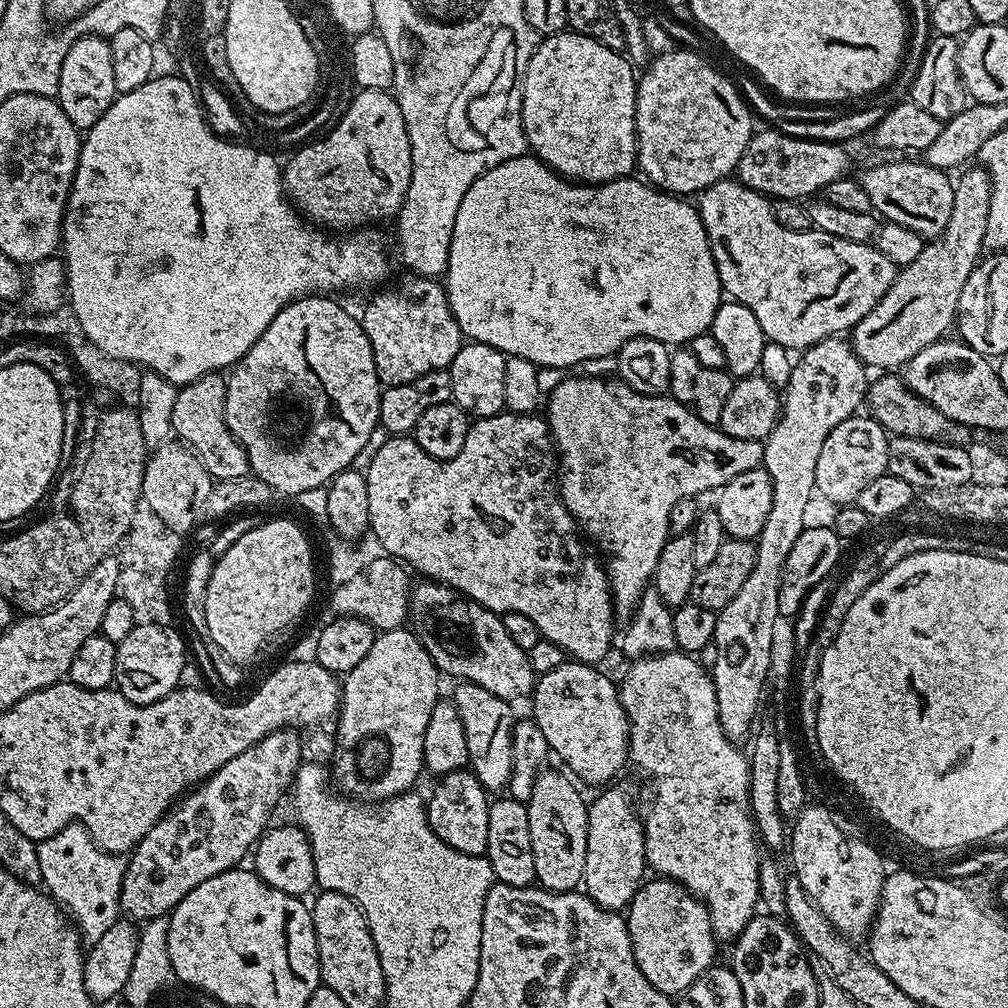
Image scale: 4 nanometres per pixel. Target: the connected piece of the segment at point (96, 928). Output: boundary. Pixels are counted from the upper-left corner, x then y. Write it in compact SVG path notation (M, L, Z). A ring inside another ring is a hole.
M79 822L68 824L58 834L41 841L37 848L39 850L41 883L45 886L48 894L67 912L73 925L81 934L81 941L88 946L96 944L99 938L102 938L102 935L110 930L113 922L119 919L121 885L125 876L127 861L121 855L102 851L94 843L92 835Z

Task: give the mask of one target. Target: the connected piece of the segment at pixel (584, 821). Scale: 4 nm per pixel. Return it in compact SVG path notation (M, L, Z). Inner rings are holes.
M545 766L536 773L530 798L526 801L530 846L534 850L536 884L547 892L575 892L584 883L589 801L584 800L583 794L575 788L577 785L560 772Z

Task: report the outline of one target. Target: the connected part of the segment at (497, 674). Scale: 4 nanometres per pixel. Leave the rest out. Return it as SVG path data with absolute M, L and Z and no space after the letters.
M427 578L421 579L419 582L420 585L417 583L411 589L409 598L410 628L420 639L422 646L426 646L437 669L445 677L460 676L456 678L461 681L474 682L478 686L482 686L482 690L490 690L490 694L498 694L498 698L503 700L515 702L515 700L522 699L523 696L525 699L536 687L538 676L530 666L527 652L522 651L510 639L510 634L506 634L503 619L497 613L482 607L478 602L462 598L460 593L454 591L453 588L448 588L445 584L438 584L435 580Z

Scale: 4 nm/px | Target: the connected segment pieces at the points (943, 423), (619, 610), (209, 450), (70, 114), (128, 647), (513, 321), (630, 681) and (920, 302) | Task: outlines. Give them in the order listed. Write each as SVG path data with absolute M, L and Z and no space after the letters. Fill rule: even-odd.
M880 374L871 381L866 395L867 407L870 415L883 427L885 432L892 436L917 436L923 440L938 440L941 442L951 442L961 446L971 445L973 429L967 428L965 424L955 424L946 414L942 414L930 402L918 398L910 391L908 385L896 374Z
M572 376L569 380L564 380L561 384L556 384L552 388L552 393L547 393L546 419L548 421L548 431L551 435L553 445L558 457L558 491L560 500L566 506L566 510L572 515L576 522L577 529L589 541L593 540L602 551L608 555L606 571L608 574L608 587L612 590L612 607L617 621L627 622L631 620L634 610L640 601L640 595L649 587L650 581L655 577L658 558L662 554L662 546L670 538L668 527L670 526L670 509L682 498L700 498L703 492L718 490L730 478L738 478L738 474L746 474L746 470L754 470L761 467L764 462L764 441L751 440L750 438L734 438L730 434L721 432L714 424L702 422L689 408L682 406L671 395L647 396L638 394L630 386L626 386L623 380L613 378L613 380L603 380L600 376Z
M208 372L202 378L183 385L175 399L172 418L172 431L179 443L188 445L196 453L216 482L242 479L250 472L246 450L234 438L226 422L227 389L225 377L218 372Z
M91 34L81 37L81 40L73 39L69 43L68 52L62 58L55 98L73 126L79 130L87 130L95 126L98 118L106 114L106 110L110 110L118 93L114 84L114 66L110 58L109 41L103 36Z
M137 624L136 627L130 630L130 634L126 634L126 638L122 638L122 642L116 646L116 679L114 681L115 687L122 693L131 704L153 704L162 698L166 698L166 694L170 694L173 690L181 687L182 680L180 675L184 672L184 640L175 632L175 627L166 625L148 625Z
M522 154L518 158L503 160L498 166L488 168L486 174L479 176L470 190L464 192L462 202L456 208L454 230L448 241L448 270L442 280L448 294L450 310L465 337L478 344L494 346L505 357L526 358L547 370L572 368L575 364L600 360L603 356L615 357L622 345L639 336L654 338L669 346L684 346L695 336L709 331L714 314L722 303L722 289L697 205L687 204L684 201L687 199L669 194L643 179L632 179L611 180L605 184L577 182L560 175L549 164L543 164L534 154Z
M682 651L659 652L657 656L642 656L631 661L628 673L624 676L624 681L619 681L618 691L620 701L624 707L624 712L628 716L628 755L631 763L636 763L650 779L656 783L656 793L652 796L652 805L648 808L648 813L643 813L642 823L644 826L644 859L647 867L652 868L657 877L674 880L681 884L690 895L697 896L703 904L708 905L712 932L717 941L735 941L737 936L742 934L742 930L752 917L757 915L760 901L759 888L759 864L762 859L762 848L758 843L755 827L752 823L752 814L748 806L748 761L749 757L739 752L737 745L729 740L728 735L722 730L720 719L718 718L718 702L716 701L716 691L712 681L712 673L703 664L700 664L695 655Z
M968 166L954 180L954 207L950 210L950 222L946 222L946 230L924 245L922 254L914 258L914 262L903 265L897 271L890 290L886 290L883 298L850 330L850 343L856 357L869 369L900 370L914 358L914 354L926 350L926 346L935 340L943 340L950 329L957 323L956 311L959 306L962 288L966 285L968 275L975 270L982 259L982 245L986 238L986 217L990 214L990 178L988 169L983 166Z

